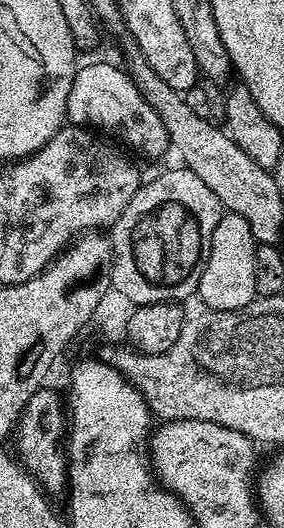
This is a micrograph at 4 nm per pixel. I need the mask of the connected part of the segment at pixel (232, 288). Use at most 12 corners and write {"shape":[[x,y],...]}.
{"shape":[[244,217],[212,229],[197,298],[211,311],[256,299],[256,240]]}

